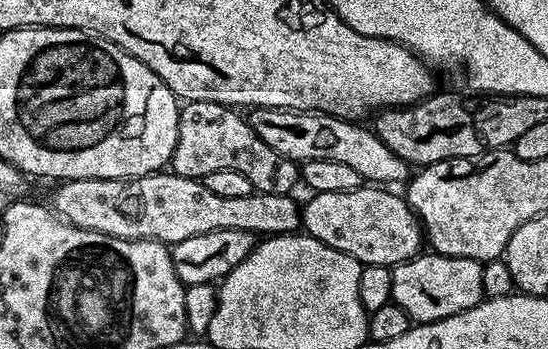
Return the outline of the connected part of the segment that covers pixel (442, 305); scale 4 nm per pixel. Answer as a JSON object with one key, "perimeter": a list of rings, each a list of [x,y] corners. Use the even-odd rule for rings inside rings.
{"perimeter":[[[436,252],[418,253],[415,258],[396,263],[392,267],[392,305],[407,312],[410,323],[420,324],[443,320],[467,308],[475,308],[485,298],[483,292],[483,265],[463,256],[443,256]]]}

